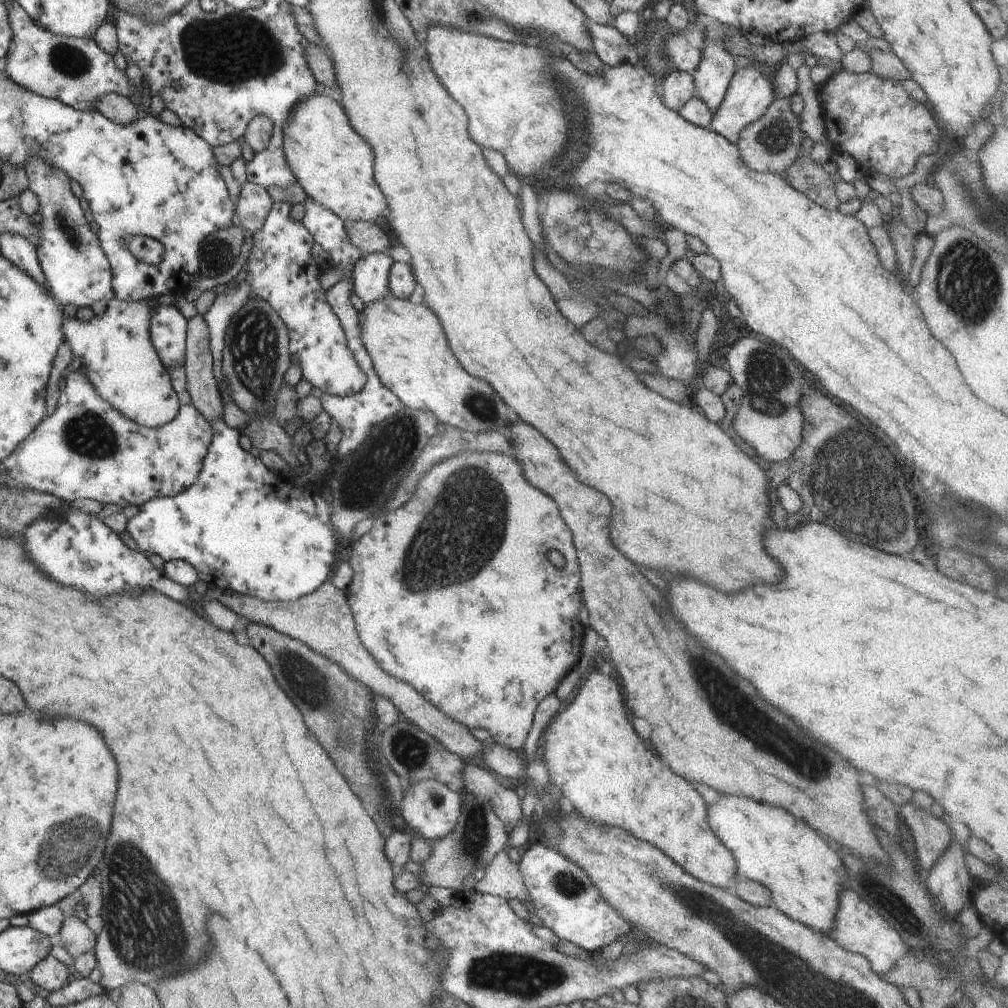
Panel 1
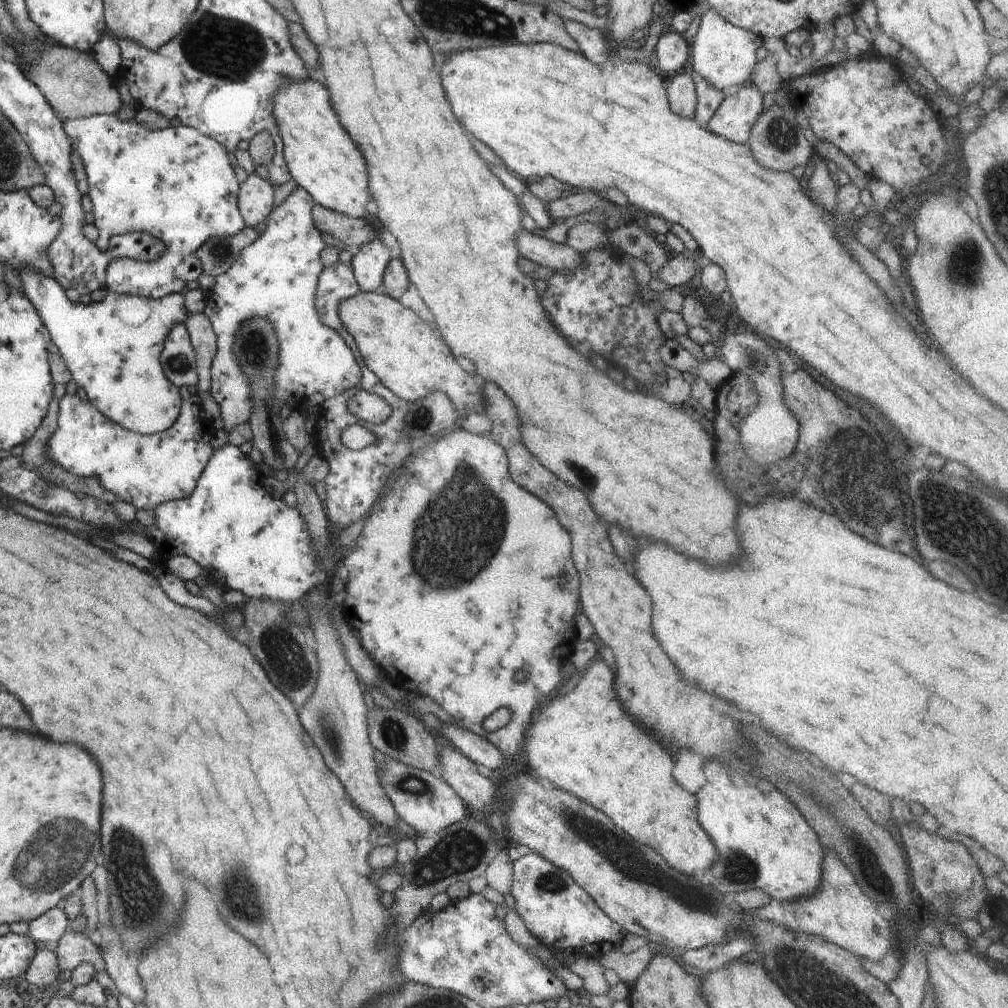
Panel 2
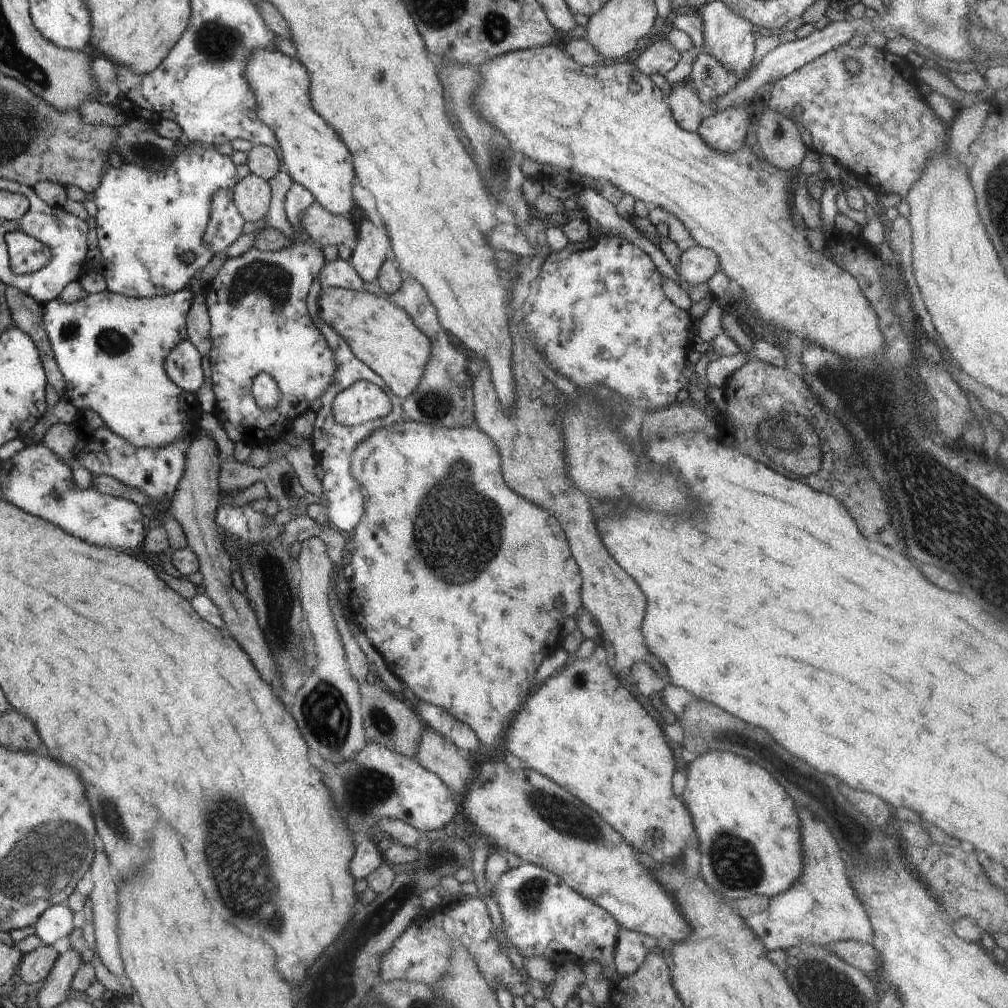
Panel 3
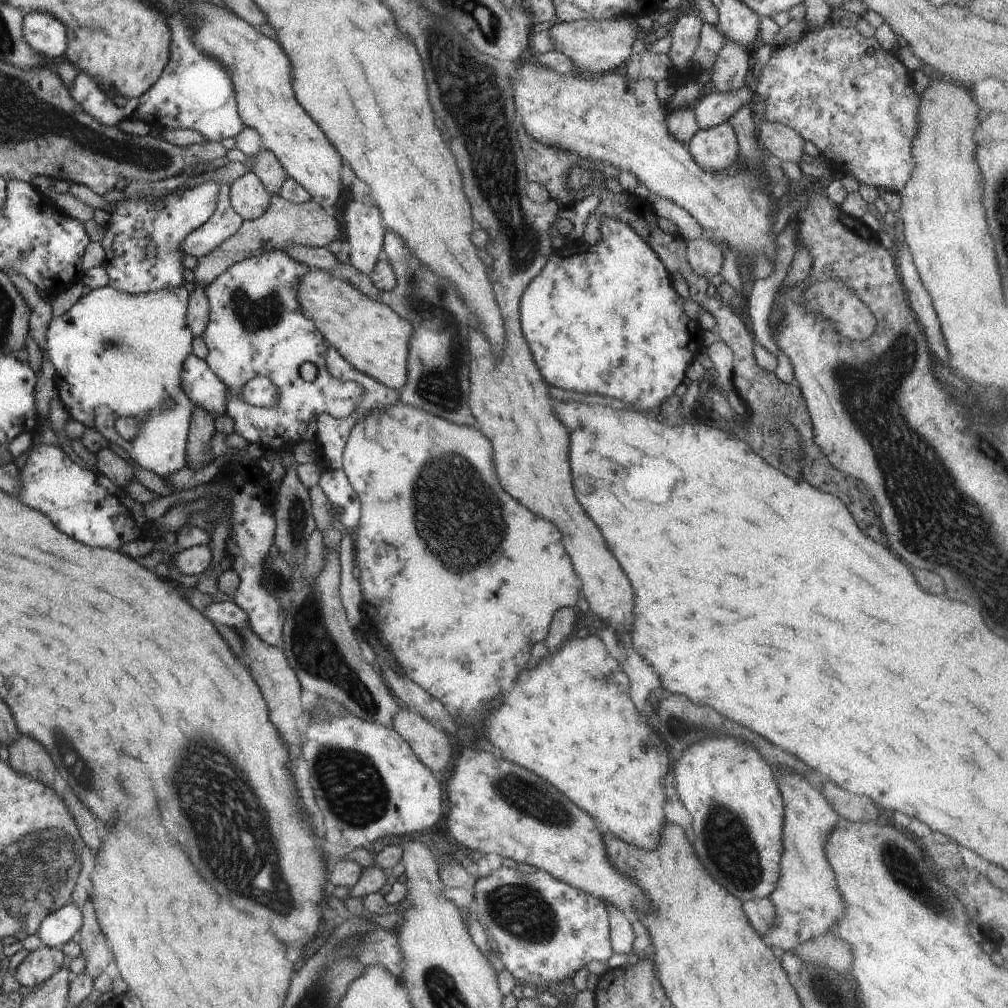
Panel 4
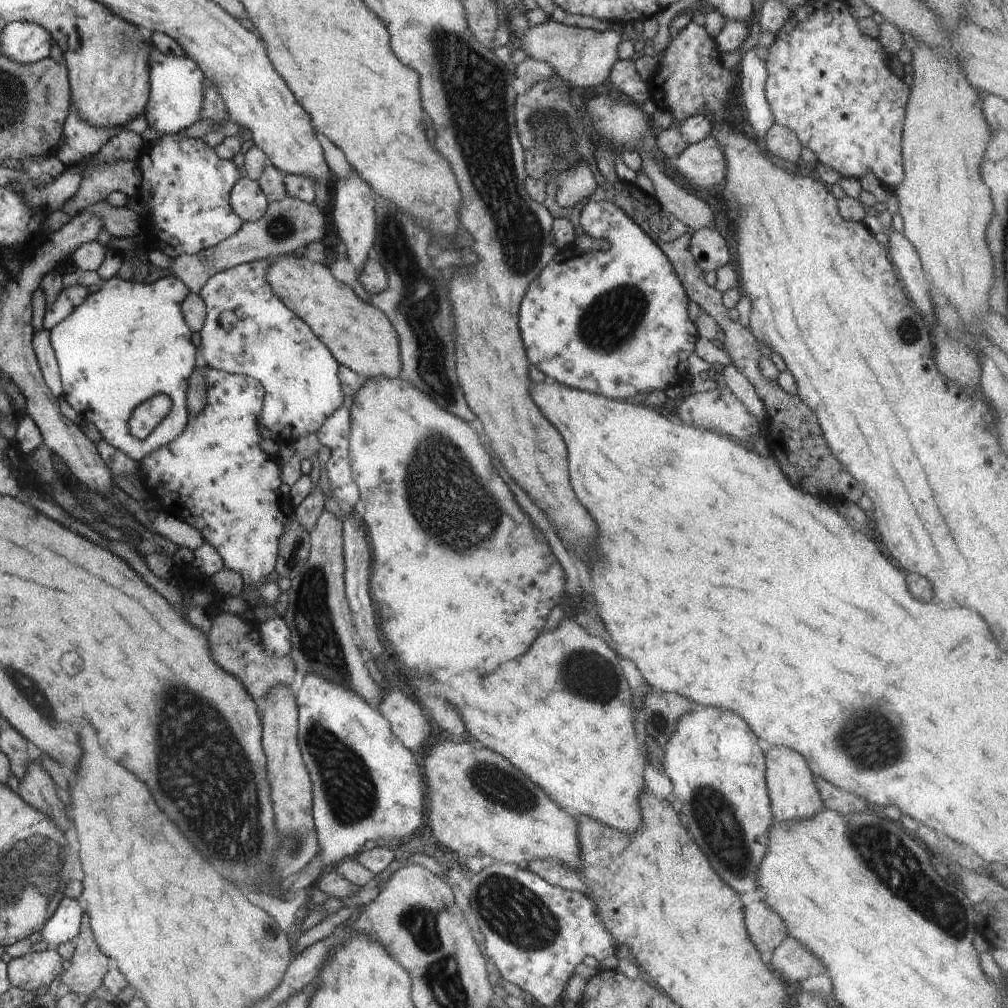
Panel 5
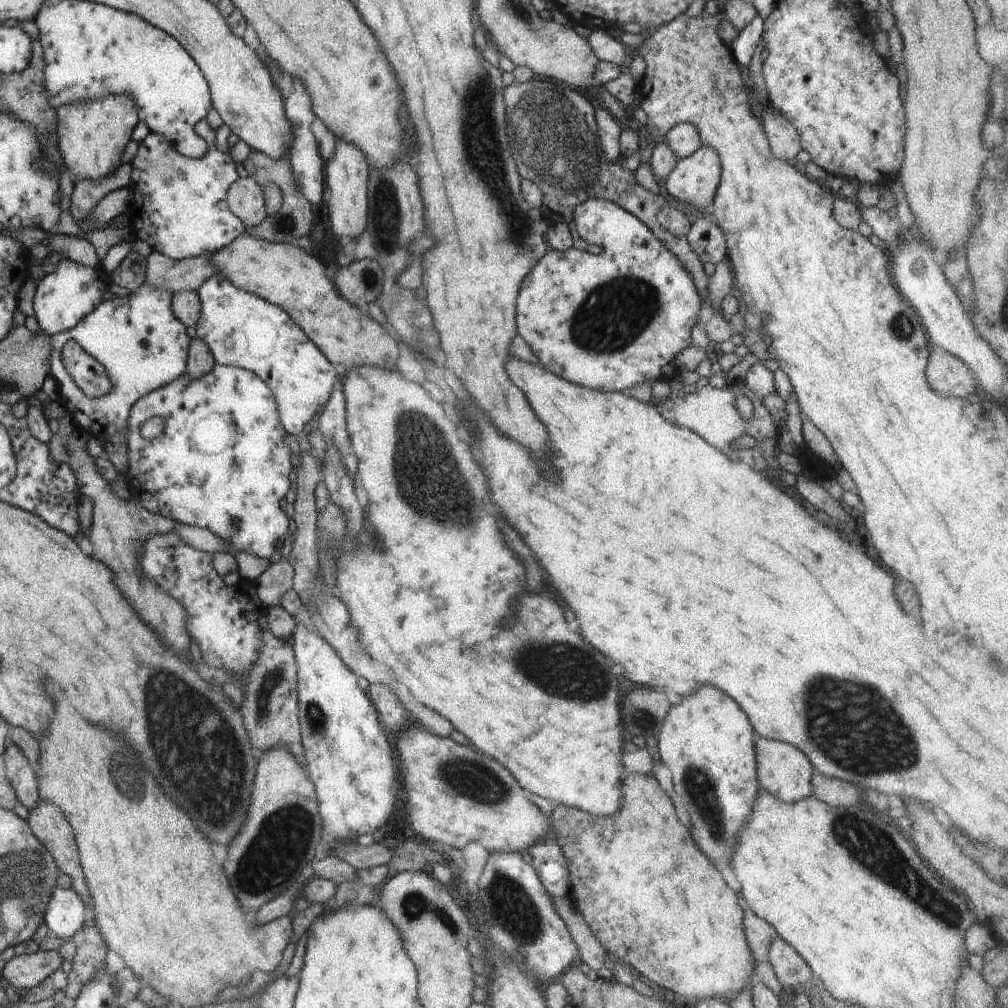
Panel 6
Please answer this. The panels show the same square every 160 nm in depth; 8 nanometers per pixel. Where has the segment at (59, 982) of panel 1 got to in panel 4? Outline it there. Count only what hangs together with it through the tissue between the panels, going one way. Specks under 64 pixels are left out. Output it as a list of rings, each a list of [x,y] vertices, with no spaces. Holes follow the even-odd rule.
[[[40,946],[32,951],[16,968],[16,984],[34,988],[45,983],[55,972],[67,964],[66,956],[60,948]]]

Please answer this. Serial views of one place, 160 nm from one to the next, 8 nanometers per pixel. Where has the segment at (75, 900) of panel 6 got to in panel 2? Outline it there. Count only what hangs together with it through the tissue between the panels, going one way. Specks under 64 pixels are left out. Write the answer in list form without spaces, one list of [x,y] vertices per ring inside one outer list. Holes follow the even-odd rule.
[[[54,907],[29,922],[29,936],[35,942],[54,946],[67,931],[69,922],[64,911]]]

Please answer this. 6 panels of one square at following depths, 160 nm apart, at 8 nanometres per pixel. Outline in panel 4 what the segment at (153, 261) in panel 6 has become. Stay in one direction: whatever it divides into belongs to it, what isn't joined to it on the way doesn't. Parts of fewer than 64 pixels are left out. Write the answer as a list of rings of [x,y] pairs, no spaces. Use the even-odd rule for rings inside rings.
[[[272,195],[269,200],[269,207],[262,216],[254,220],[243,221],[240,230],[228,240],[225,240],[212,252],[197,258],[196,266],[193,268],[195,283],[191,287],[198,287],[202,290],[220,276],[227,268],[250,257],[260,256],[271,249],[284,251],[287,247],[327,247],[328,244],[340,238],[340,228],[333,213],[324,209],[321,204],[312,200],[305,203],[293,203],[280,195]]]

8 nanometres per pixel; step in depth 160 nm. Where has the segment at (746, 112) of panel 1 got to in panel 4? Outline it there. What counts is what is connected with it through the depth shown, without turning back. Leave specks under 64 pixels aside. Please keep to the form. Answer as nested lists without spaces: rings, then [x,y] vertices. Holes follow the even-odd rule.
[[[729,122],[711,129],[700,129],[687,144],[689,153],[706,172],[720,173],[733,168],[738,158],[739,145]]]

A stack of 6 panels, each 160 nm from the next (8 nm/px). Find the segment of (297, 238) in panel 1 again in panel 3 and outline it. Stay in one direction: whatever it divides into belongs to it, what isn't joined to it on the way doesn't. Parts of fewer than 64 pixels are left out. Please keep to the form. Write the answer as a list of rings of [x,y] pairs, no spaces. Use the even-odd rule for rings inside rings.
[[[293,182],[286,193],[284,208],[287,220],[298,233],[299,239],[291,240],[293,245],[285,250],[271,253],[254,246],[241,257],[226,259],[216,277],[205,286],[204,293],[211,322],[212,346],[209,361],[215,394],[214,416],[234,444],[247,442],[251,446],[271,445],[280,438],[285,438],[294,419],[308,411],[310,403],[324,394],[338,368],[333,359],[334,351],[328,346],[324,335],[314,326],[306,309],[308,290],[326,262],[322,247],[301,229],[301,214],[314,201],[311,192],[301,184]],[[263,373],[275,380],[281,392],[279,405],[273,411],[263,411],[251,393],[253,380]],[[358,381],[339,392],[331,406],[333,423],[352,426],[380,420],[391,411],[388,395],[370,381]]]

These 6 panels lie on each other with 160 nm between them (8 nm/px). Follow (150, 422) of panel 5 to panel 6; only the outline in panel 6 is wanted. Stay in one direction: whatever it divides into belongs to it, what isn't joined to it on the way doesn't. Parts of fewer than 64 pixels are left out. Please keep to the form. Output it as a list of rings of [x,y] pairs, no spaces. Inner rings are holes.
[[[215,363],[212,370],[201,376],[199,379],[192,378],[187,372],[180,375],[172,382],[156,388],[152,392],[145,394],[139,398],[130,409],[127,422],[127,454],[128,454],[128,470],[125,473],[127,483],[130,488],[132,498],[142,504],[143,508],[153,512],[154,514],[177,521],[178,523],[187,524],[193,527],[208,529],[215,535],[221,536],[231,544],[232,554],[244,551],[251,555],[258,555],[263,559],[270,560],[274,549],[283,548],[283,540],[286,532],[288,532],[288,525],[290,518],[287,518],[286,513],[280,509],[280,500],[286,496],[290,490],[290,472],[294,467],[290,463],[290,456],[292,450],[286,442],[286,429],[282,426],[279,419],[278,405],[274,393],[270,387],[258,378],[253,372],[247,371],[243,368],[238,368],[230,365],[221,365]],[[158,417],[164,421],[164,428],[162,434],[156,438],[146,440],[140,434],[140,427],[142,422],[149,418]]]

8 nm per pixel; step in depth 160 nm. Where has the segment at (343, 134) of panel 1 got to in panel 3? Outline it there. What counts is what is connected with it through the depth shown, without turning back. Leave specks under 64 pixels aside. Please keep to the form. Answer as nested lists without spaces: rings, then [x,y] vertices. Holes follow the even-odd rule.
[[[264,47],[262,50],[256,49],[251,54],[245,64],[243,75],[249,87],[255,92],[257,117],[276,135],[284,170],[294,183],[301,184],[308,192],[311,192],[315,201],[326,210],[335,215],[348,216],[352,207],[356,205],[352,194],[353,178],[356,177],[354,168],[352,168],[352,156],[346,150],[344,142],[336,136],[336,132],[312,110],[310,100],[308,100],[310,78],[308,78],[308,72],[304,70],[304,66],[298,60],[284,56],[282,52],[274,52],[274,49]]]

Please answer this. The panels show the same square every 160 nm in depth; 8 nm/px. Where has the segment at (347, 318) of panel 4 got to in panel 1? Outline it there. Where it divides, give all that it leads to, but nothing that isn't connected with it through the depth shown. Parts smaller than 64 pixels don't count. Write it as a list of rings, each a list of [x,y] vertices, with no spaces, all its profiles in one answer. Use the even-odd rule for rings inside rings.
[[[388,293],[384,298],[367,304],[359,312],[359,327],[364,348],[372,359],[378,378],[402,401],[404,407],[430,411],[439,420],[441,428],[448,426],[471,433],[496,431],[507,434],[507,426],[516,420],[514,410],[508,408],[484,380],[470,376],[458,364],[458,359],[450,352],[448,339],[432,310],[428,310],[423,304],[415,305],[408,299],[402,300]]]

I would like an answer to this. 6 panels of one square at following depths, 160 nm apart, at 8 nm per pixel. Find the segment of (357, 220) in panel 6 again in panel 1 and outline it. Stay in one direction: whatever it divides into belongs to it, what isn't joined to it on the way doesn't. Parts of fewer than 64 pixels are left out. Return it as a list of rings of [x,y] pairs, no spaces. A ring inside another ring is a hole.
[[[362,253],[353,266],[354,290],[364,304],[389,293],[388,275],[394,260],[387,253]]]

